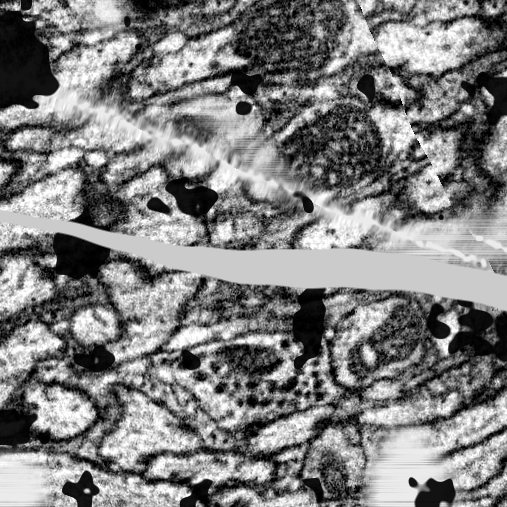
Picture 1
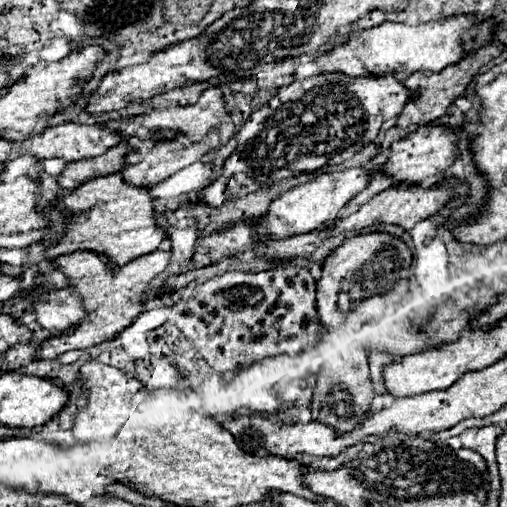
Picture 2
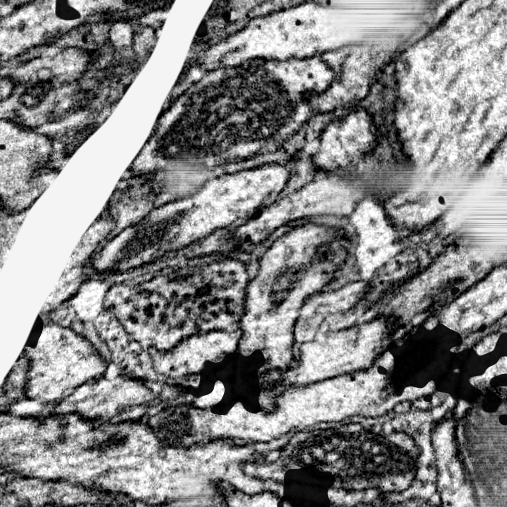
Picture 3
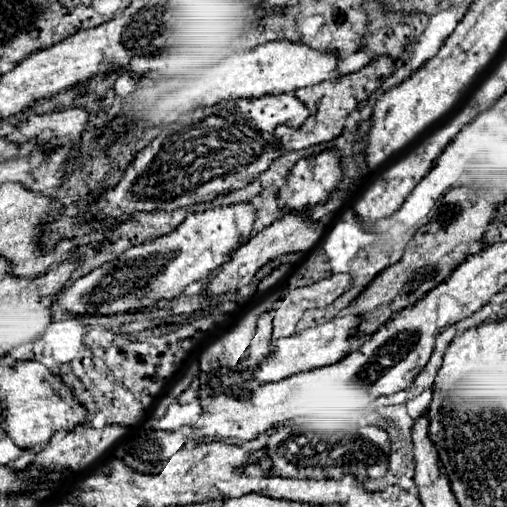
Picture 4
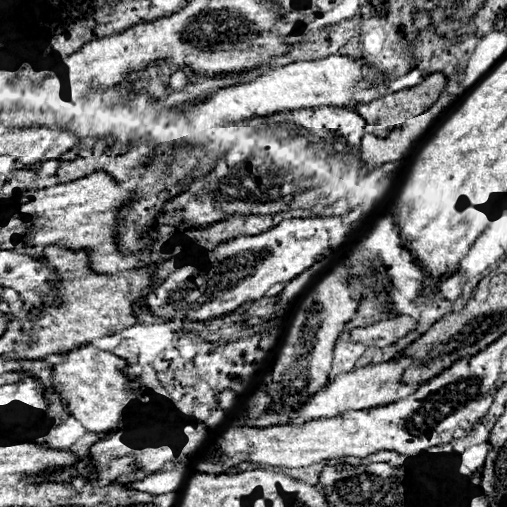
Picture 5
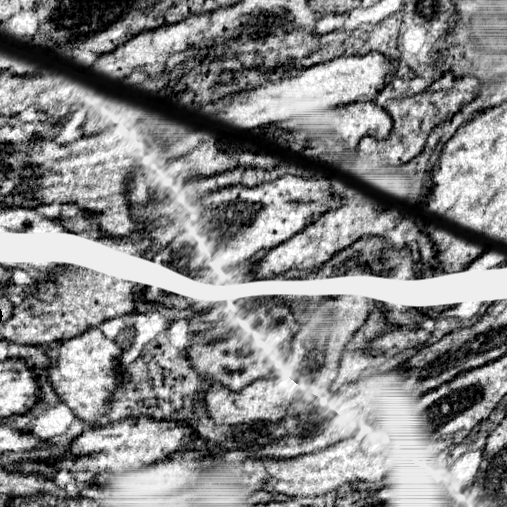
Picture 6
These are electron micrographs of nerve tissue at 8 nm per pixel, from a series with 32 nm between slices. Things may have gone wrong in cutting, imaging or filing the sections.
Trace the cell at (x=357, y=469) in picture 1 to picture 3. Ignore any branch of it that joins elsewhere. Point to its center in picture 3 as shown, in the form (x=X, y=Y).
(x=308, y=258)

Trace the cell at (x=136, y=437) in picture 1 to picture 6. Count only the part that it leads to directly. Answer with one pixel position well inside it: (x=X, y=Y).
(x=86, y=371)

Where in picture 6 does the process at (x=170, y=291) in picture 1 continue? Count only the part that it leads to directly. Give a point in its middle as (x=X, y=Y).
(x=88, y=292)

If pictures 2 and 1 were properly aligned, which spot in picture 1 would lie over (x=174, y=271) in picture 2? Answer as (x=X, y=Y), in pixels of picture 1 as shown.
(x=205, y=293)

